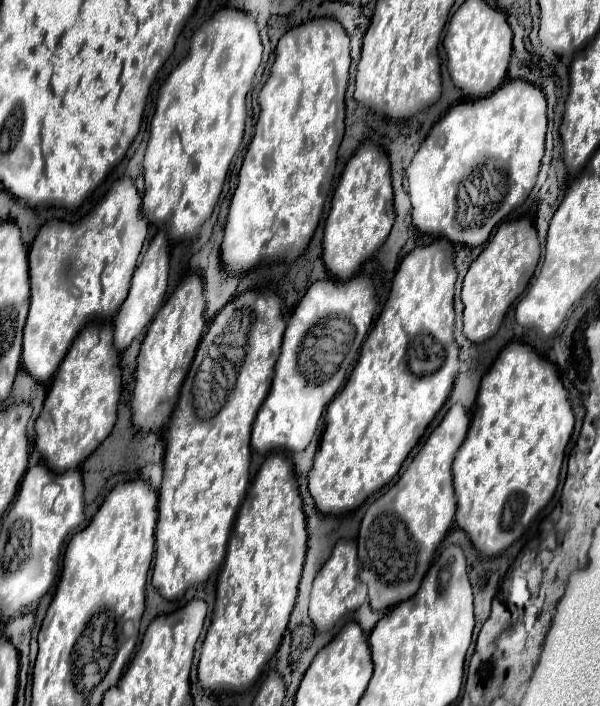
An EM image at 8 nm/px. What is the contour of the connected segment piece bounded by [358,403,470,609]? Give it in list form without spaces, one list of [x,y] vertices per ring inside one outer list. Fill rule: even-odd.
[[[460,403],[452,405],[396,485],[368,507],[358,533],[358,559],[362,565],[360,579],[368,585],[368,599],[372,609],[398,605],[414,597],[418,591],[434,551],[448,533],[454,519],[456,497],[452,489],[450,467],[468,433],[468,425],[468,411]]]

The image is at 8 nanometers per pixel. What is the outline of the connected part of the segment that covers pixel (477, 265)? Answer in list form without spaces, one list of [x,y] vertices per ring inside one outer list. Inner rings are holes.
[[[528,219],[506,221],[498,227],[494,237],[488,241],[484,251],[470,265],[464,277],[462,287],[464,335],[472,343],[482,343],[498,331],[508,307],[526,289],[530,277],[534,275],[538,259],[540,259],[540,243],[532,221]]]

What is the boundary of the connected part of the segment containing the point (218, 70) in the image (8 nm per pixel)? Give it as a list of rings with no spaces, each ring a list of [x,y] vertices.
[[[224,7],[216,11],[194,33],[188,57],[168,75],[168,79],[160,87],[156,113],[150,123],[150,139],[144,155],[146,193],[142,199],[142,209],[144,217],[150,223],[168,225],[170,235],[174,233],[178,237],[196,237],[200,233],[200,227],[212,215],[216,207],[214,197],[220,197],[222,191],[222,177],[224,173],[228,173],[230,161],[244,137],[246,95],[252,89],[252,79],[256,75],[256,69],[260,67],[260,59],[262,43],[256,17],[240,9]]]

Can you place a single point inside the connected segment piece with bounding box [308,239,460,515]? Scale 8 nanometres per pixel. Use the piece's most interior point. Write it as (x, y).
(407, 366)

